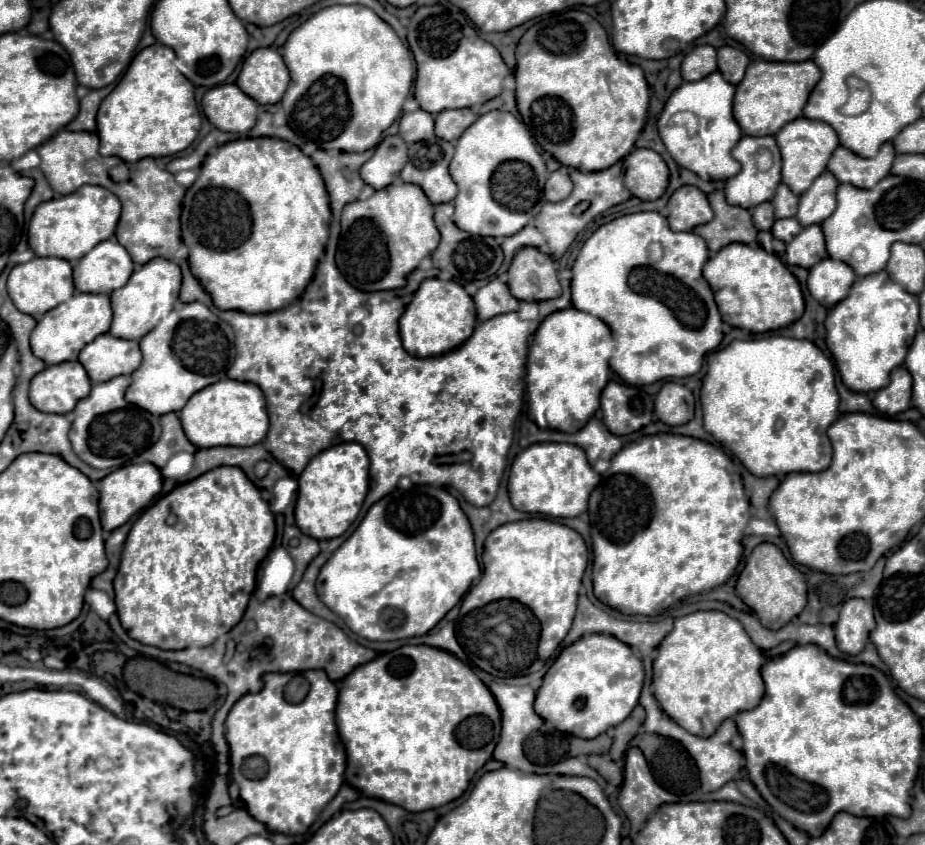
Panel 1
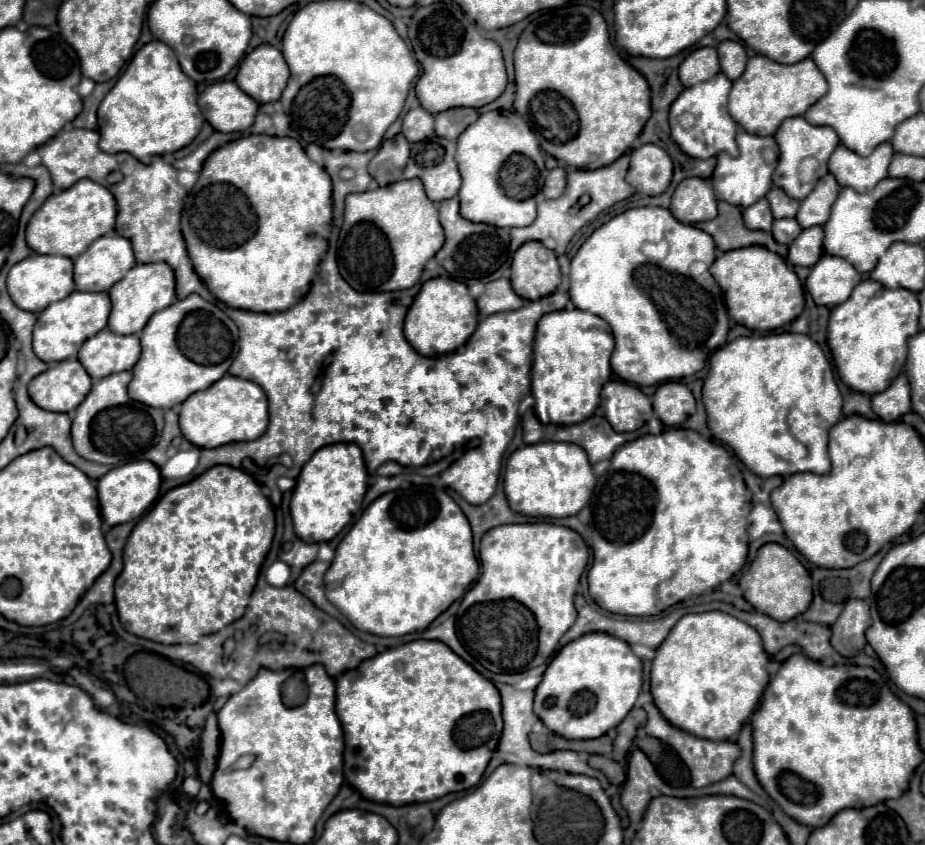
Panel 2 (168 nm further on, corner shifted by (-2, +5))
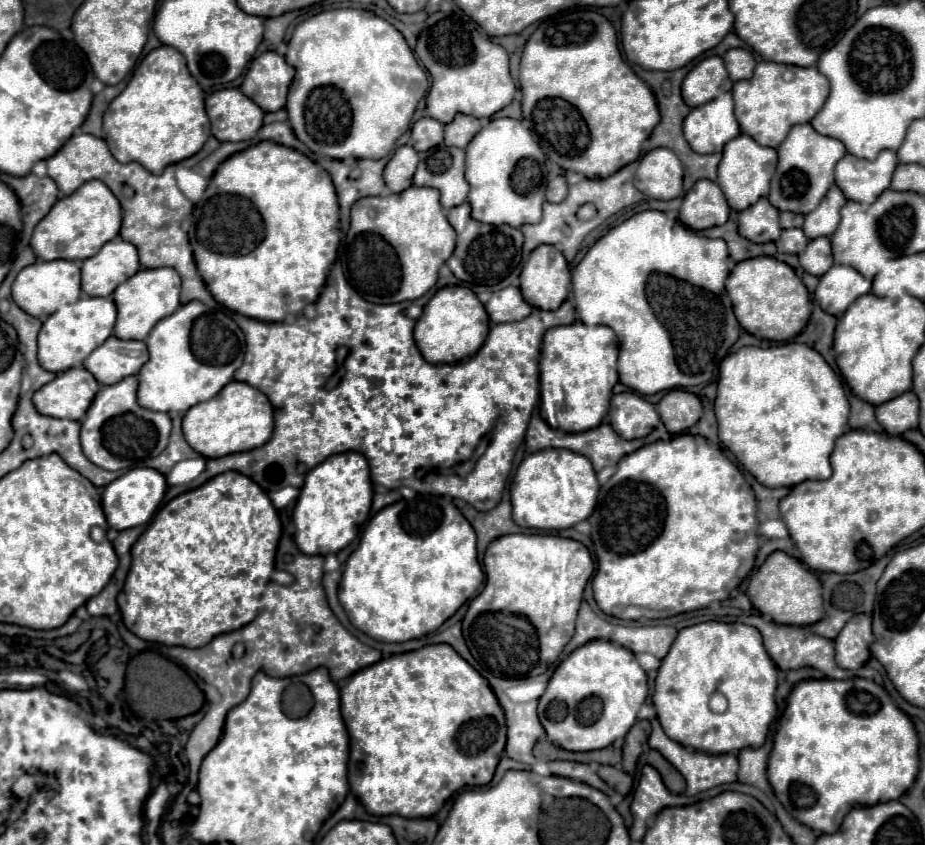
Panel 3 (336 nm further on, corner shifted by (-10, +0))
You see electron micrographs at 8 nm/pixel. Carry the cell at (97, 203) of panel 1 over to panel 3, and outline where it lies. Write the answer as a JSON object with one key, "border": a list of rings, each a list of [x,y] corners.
{"border":[[[101,181],[83,183],[73,195],[63,197],[55,203],[55,207],[39,221],[33,231],[31,247],[37,257],[45,261],[53,259],[71,259],[83,261],[95,255],[103,243],[115,239],[121,229],[121,205],[111,189]]]}

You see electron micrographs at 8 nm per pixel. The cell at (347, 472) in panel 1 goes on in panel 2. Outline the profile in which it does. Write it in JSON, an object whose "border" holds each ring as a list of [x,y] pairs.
{"border":[[[355,444],[323,446],[303,466],[291,498],[291,518],[295,508],[293,528],[303,542],[329,542],[335,538],[361,508],[367,492],[367,470],[363,454]]]}

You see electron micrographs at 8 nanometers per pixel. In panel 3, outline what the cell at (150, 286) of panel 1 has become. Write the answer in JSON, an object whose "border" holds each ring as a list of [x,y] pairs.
{"border":[[[171,267],[137,271],[131,279],[121,283],[113,293],[113,301],[117,305],[115,337],[143,341],[159,319],[163,319],[179,309],[179,305],[181,305],[179,291],[181,291],[181,279],[179,279],[177,271]]]}

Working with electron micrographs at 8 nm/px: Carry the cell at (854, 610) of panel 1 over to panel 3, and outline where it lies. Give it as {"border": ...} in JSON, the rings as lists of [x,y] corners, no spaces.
{"border":[[[853,615],[835,639],[835,661],[843,669],[859,669],[867,663],[873,641],[871,615]]]}

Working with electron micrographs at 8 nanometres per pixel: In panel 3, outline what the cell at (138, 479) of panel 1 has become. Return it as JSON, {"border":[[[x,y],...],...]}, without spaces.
{"border":[[[149,467],[131,469],[123,473],[121,477],[117,477],[115,481],[111,481],[103,491],[103,511],[105,511],[109,527],[123,531],[123,529],[131,529],[131,527],[151,521],[151,517],[157,513],[163,501],[165,489],[167,489],[165,477],[159,471],[149,469]]]}

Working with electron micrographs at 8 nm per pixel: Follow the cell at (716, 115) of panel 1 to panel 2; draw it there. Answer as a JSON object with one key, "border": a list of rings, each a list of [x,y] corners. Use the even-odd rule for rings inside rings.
{"border":[[[719,72],[715,78],[711,78],[711,82],[701,82],[699,86],[685,88],[679,94],[679,98],[671,104],[671,112],[669,112],[671,136],[685,154],[689,154],[693,158],[703,158],[703,160],[711,158],[711,156],[717,156],[719,152],[727,152],[731,156],[739,154],[737,144],[735,144],[737,124],[727,112],[729,90],[731,90],[731,80],[725,74]],[[683,112],[691,112],[695,116],[695,124],[691,128],[687,128],[687,130],[679,124],[679,116]]]}

